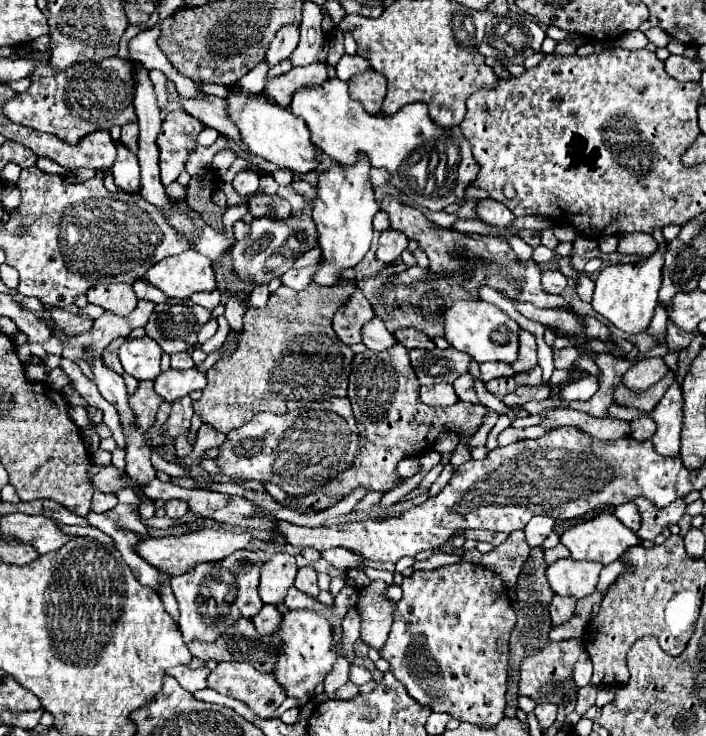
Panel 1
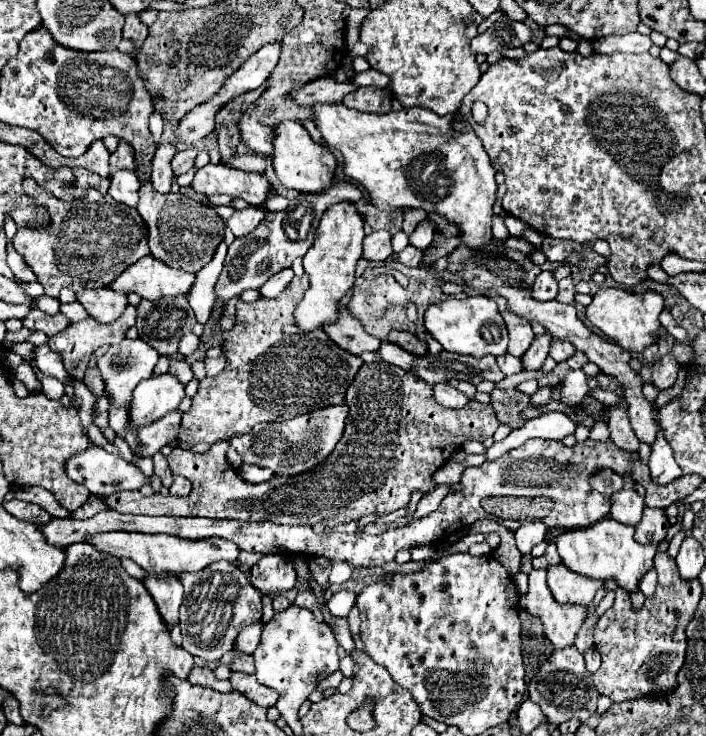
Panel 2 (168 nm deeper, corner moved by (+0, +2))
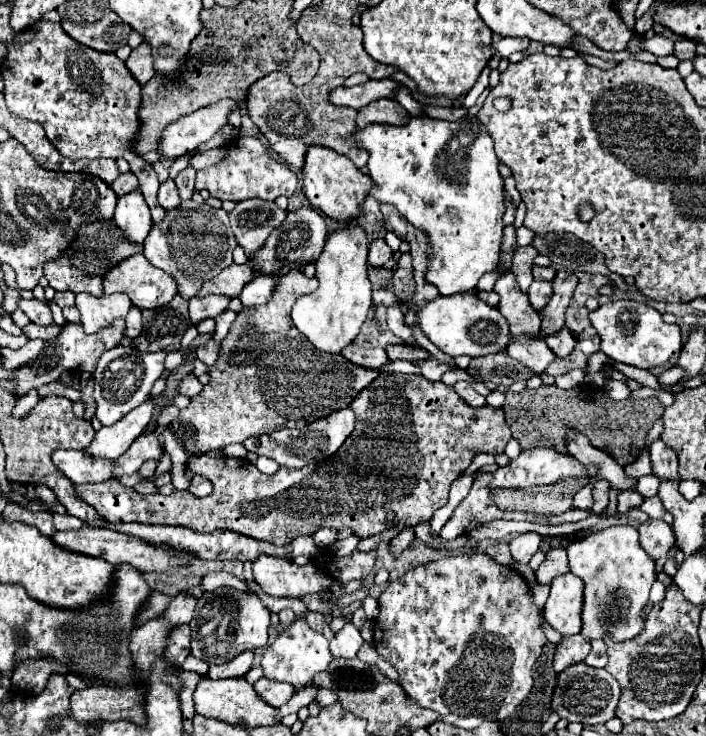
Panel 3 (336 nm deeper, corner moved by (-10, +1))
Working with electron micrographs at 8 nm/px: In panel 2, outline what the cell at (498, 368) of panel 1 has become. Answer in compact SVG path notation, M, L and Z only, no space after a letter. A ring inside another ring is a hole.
M505 353L501 357L497 357L497 363L499 363L499 369L509 377L513 373L521 373L525 367L523 367L523 361L521 357L515 357L511 353Z

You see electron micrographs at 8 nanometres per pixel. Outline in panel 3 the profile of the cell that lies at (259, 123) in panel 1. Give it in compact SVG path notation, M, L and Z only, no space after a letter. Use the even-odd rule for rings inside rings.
M309 146L301 170L301 182L303 194L307 196L311 206L335 220L357 218L363 208L363 200L367 198L367 192L371 188L371 178L355 168L347 156L323 146Z

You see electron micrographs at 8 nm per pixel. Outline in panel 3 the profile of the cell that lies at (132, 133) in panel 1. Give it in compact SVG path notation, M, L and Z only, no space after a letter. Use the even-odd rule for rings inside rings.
M131 172L119 174L119 178L111 184L111 188L115 190L117 196L123 196L123 194L135 190L135 186L137 186L137 178L135 178L135 174L131 174Z

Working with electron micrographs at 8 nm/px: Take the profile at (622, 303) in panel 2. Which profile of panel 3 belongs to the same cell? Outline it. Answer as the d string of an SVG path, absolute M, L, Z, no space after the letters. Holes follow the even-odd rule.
M615 300L589 312L589 320L601 336L601 352L605 352L611 360L637 368L677 364L683 348L681 328L677 324L663 322L663 314L659 310L635 300Z

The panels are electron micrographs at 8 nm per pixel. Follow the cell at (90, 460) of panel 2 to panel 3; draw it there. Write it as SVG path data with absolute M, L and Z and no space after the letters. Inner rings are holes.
M55 450L53 462L75 484L107 482L107 480L113 478L111 470L115 470L115 462L107 462L105 458L87 458L87 450Z

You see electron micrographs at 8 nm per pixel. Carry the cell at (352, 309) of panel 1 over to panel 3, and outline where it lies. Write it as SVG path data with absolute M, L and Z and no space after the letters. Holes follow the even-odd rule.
M355 342L343 348L343 356L349 362L357 366L365 366L365 368L379 368L387 362L387 354L383 348L361 348Z

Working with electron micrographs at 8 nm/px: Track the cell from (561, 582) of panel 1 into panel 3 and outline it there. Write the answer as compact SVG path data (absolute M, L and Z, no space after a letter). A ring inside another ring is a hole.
M571 572L555 578L553 584L551 584L551 592L549 592L545 610L543 610L545 612L545 620L557 632L561 632L563 636L579 634L581 632L581 624L583 624L579 610L583 610L583 580L581 578L575 578L575 574L571 574Z

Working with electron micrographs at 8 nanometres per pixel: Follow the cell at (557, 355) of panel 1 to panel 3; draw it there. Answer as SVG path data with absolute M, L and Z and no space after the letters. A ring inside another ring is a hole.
M561 328L559 334L547 338L545 342L557 354L557 358L567 358L573 352L575 344L577 344L577 334L571 332L569 328Z

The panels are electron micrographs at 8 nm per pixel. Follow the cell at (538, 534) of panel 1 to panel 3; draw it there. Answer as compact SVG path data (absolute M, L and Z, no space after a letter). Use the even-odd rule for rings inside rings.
M523 532L519 534L517 538L511 540L509 544L509 550L513 554L513 558L521 564L527 564L531 560L531 556L539 550L539 544L541 544L541 534L537 532Z

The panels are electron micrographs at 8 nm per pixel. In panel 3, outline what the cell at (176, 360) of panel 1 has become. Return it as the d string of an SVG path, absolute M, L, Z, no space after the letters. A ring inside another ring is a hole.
M189 374L189 376L183 378L181 384L179 384L179 392L185 394L185 396L195 396L195 394L201 392L201 388L203 388L203 386L201 386L201 382L197 380L195 374Z

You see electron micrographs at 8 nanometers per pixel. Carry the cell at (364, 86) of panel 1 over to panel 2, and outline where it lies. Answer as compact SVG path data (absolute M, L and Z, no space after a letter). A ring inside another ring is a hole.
M359 87L357 91L345 97L343 105L349 109L365 111L365 113L389 113L391 111L391 93L387 89L377 87Z

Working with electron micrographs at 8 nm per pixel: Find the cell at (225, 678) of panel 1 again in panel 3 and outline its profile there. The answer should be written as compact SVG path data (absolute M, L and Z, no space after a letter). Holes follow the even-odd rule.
M259 678L253 688L255 688L257 696L273 708L283 706L295 694L295 688L291 684L275 682L275 680L269 680L269 678Z

